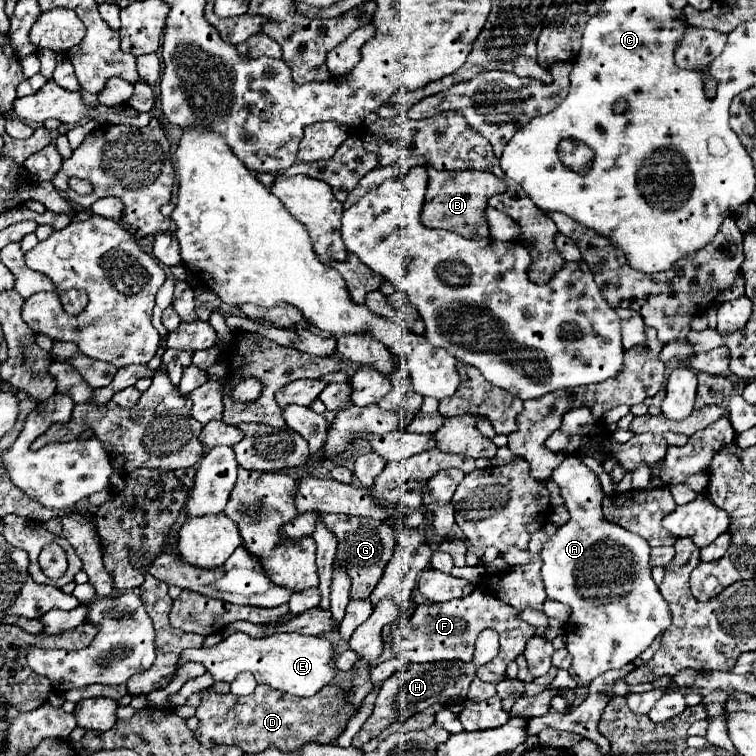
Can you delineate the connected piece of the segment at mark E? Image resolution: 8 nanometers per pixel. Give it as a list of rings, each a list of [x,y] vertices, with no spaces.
[[[234,633],[210,649],[206,647],[186,649],[178,661],[178,667],[184,661],[202,663],[206,671],[212,673],[214,681],[232,683],[236,675],[240,675],[242,671],[250,671],[258,683],[264,683],[268,687],[298,697],[316,695],[322,687],[326,687],[336,677],[332,643],[324,637],[308,637],[300,633],[274,633],[262,639],[254,639],[246,633]]]

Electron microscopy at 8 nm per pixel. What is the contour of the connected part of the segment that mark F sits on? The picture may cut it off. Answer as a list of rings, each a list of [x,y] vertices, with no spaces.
[[[474,589],[472,595],[454,599],[450,603],[432,603],[418,605],[414,615],[406,625],[394,627],[390,635],[392,651],[408,663],[434,663],[434,661],[472,661],[474,659],[474,641],[482,629],[494,629],[500,633],[500,653],[490,661],[478,667],[478,679],[490,681],[498,685],[506,679],[506,665],[522,655],[528,639],[536,635],[536,629],[520,619],[520,611],[494,599],[494,595],[486,595],[484,591]]]

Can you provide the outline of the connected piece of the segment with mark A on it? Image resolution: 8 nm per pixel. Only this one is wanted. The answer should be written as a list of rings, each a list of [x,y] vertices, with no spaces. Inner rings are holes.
[[[568,455],[560,467],[554,469],[552,481],[560,485],[564,491],[564,501],[570,511],[570,521],[548,539],[548,545],[542,547],[540,557],[544,561],[542,565],[542,577],[546,585],[548,599],[560,601],[570,605],[572,615],[568,619],[568,631],[566,631],[566,649],[572,655],[572,669],[582,683],[590,683],[598,675],[620,669],[634,661],[642,651],[650,647],[650,643],[670,629],[672,625],[672,611],[664,597],[658,591],[658,585],[652,579],[652,567],[648,563],[650,557],[650,545],[646,539],[616,527],[616,523],[608,523],[602,519],[602,499],[606,497],[598,477],[574,455]]]

